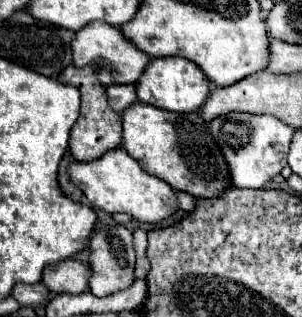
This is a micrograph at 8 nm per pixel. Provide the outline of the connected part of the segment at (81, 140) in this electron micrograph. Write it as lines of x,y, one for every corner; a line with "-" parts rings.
90,64
84,68
68,66
60,74
60,80
76,86
82,96
80,118
70,132
70,152
74,154
74,158
80,162
92,162
92,160
100,158
102,154
106,154
108,150
118,148
122,144
122,114
108,106
106,86
96,78
96,66
90,66

